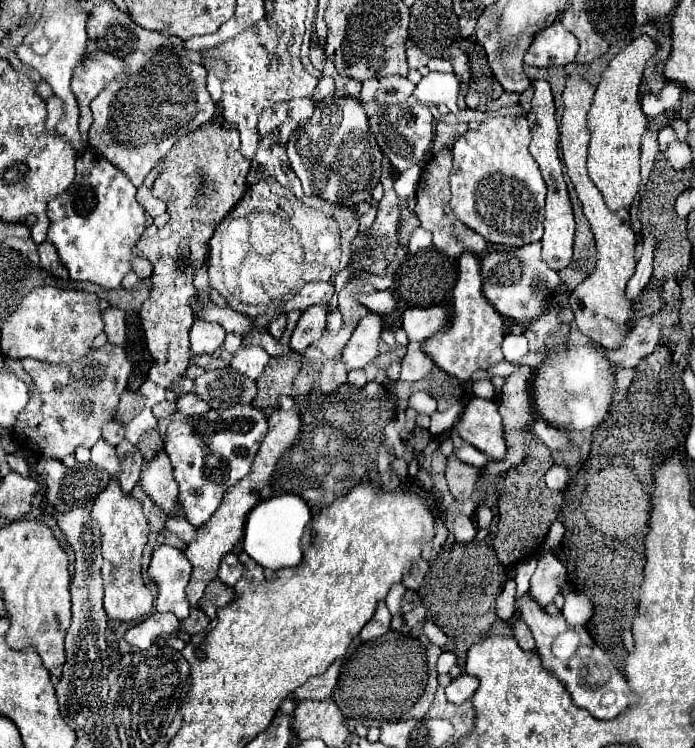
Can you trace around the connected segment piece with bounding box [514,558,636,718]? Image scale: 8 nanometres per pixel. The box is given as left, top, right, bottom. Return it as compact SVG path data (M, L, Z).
M524 560L516 566L516 584L518 584L518 592L516 592L516 610L518 616L528 624L528 628L532 630L532 636L536 640L536 652L542 658L542 664L546 668L550 668L568 688L572 702L576 702L576 706L587 709L595 718L616 718L624 708L628 708L630 704L636 702L634 692L628 690L626 680L622 670L618 670L618 666L614 664L614 660L610 660L610 656L596 646L596 642L590 638L590 634L586 627L576 626L570 628L566 626L566 620L561 615L550 616L546 614L528 594L528 582L530 576L536 570L536 560Z

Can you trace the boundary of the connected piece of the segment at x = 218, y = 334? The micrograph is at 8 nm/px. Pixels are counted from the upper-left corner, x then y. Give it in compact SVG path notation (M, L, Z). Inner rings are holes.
M194 320L194 326L190 330L190 350L192 354L212 354L216 352L224 342L226 332L218 324L210 324L204 320Z

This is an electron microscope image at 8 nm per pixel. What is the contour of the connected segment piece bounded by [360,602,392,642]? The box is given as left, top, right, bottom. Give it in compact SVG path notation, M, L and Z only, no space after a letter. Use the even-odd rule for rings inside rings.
M380 602L378 608L376 608L376 614L372 616L372 622L368 622L368 624L362 628L360 640L362 640L362 642L372 642L372 640L384 636L384 634L390 630L390 618L392 618L392 616L390 616L386 604Z

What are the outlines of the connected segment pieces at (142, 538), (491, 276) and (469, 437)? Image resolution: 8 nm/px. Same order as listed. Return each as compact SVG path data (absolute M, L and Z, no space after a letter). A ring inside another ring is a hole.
M110 480L106 490L96 498L92 512L92 520L100 526L102 532L102 578L104 578L104 610L110 620L118 622L136 622L152 612L152 592L142 582L140 560L144 546L148 544L148 522L142 514L142 506L132 496L124 496L118 490L118 482Z
M534 242L522 248L512 248L508 252L492 252L482 260L482 292L502 316L526 324L548 308L548 296L552 304L552 296L562 282L558 274L542 262L540 250L542 244Z
M472 398L460 420L454 426L460 438L480 452L488 456L490 462L504 460L506 456L506 440L504 440L504 424L498 414L498 406L492 400Z

